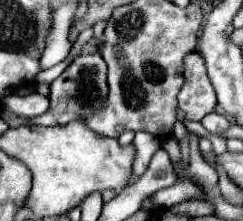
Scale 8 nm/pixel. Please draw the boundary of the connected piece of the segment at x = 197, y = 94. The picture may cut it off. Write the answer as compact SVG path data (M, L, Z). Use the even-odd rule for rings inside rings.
M198 52L184 58L184 86L178 94L178 106L186 116L186 122L202 120L216 106L216 92L206 74L206 64Z

